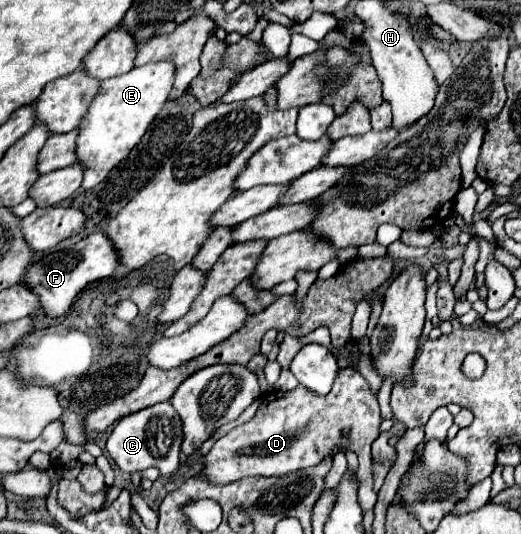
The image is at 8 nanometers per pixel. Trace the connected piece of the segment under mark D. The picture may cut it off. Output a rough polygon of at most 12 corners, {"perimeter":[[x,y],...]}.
{"perimeter":[[359,371],[323,397],[301,385],[265,395],[251,421],[215,441],[213,483],[281,477],[333,445],[357,453],[369,511],[377,397]]}

